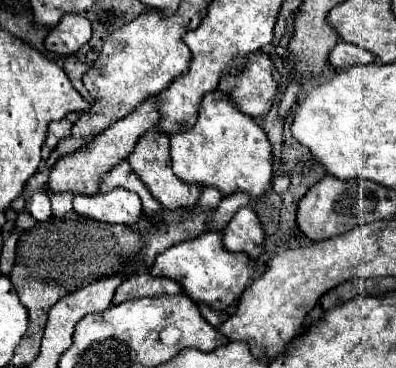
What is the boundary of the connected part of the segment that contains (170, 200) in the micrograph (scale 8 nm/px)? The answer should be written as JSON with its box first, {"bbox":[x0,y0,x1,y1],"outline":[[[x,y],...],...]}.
{"bbox":[127,132,201,210],"outline":[[[147,132],[143,138],[139,138],[135,150],[127,158],[131,170],[139,176],[139,180],[147,186],[151,196],[165,208],[165,210],[179,210],[179,208],[193,208],[199,194],[201,186],[187,186],[185,182],[179,182],[171,170],[171,160],[169,160],[169,136],[163,132]]]}

